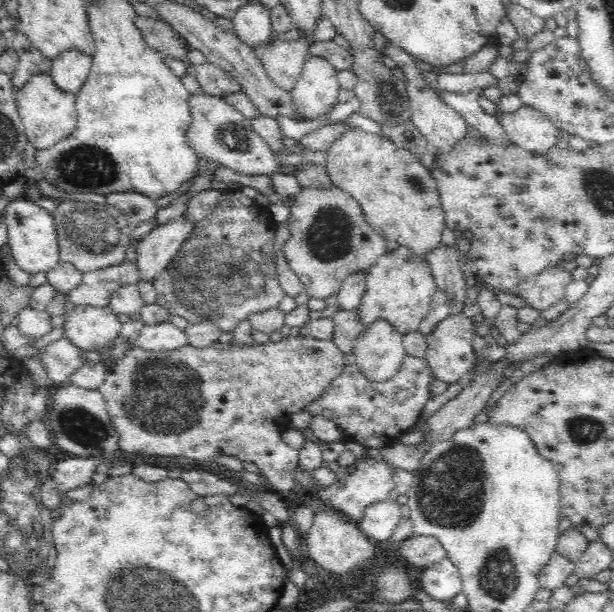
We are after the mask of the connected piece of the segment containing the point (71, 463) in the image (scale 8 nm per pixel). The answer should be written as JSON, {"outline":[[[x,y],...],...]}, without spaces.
{"outline":[[[78,456],[64,458],[54,461],[50,475],[59,491],[66,493],[71,489],[78,489],[91,483],[91,477],[99,464],[98,461],[101,460],[101,458]]]}

